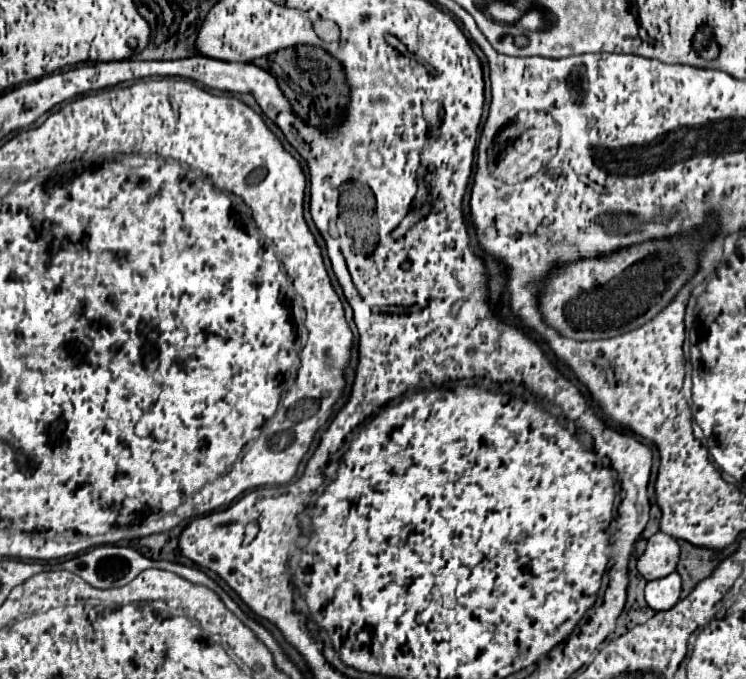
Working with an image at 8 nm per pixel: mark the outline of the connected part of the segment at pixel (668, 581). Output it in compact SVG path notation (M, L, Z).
M672 573L660 581L648 581L646 585L646 603L658 613L668 611L678 603L680 597L680 575Z

